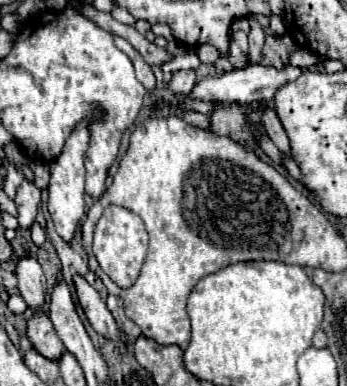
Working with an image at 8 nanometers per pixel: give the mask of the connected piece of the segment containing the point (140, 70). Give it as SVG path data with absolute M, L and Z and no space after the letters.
M116 36L114 40L116 40L116 46L130 56L130 60L132 60L132 64L134 64L134 68L136 68L136 78L144 84L146 90L152 90L152 88L156 86L156 78L154 78L154 74L152 74L152 68L150 68L150 66L144 62L144 58L140 56L140 52L138 52L136 48L132 48L132 46L130 46L124 38L120 38L120 36Z

